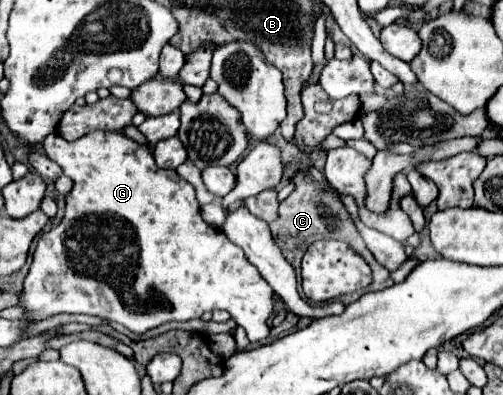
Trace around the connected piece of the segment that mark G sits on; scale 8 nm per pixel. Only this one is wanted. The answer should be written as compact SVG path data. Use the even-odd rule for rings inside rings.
M106 130L90 132L78 142L66 142L60 134L48 134L44 140L46 156L74 182L66 194L62 222L38 240L30 272L24 280L20 306L28 310L26 320L40 320L54 314L90 314L116 320L132 332L146 332L172 320L200 318L204 312L228 310L242 326L250 342L264 342L270 336L266 324L274 314L274 290L234 246L222 230L212 228L200 214L194 188L174 170L158 168L152 150L124 134ZM152 300L162 300L162 306Z

